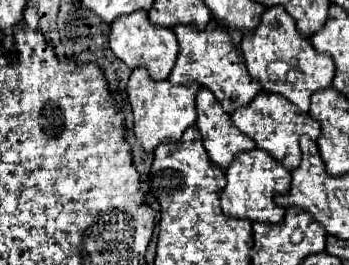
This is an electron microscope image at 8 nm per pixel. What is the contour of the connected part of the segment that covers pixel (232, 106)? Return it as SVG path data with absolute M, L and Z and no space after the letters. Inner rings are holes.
M211 20L203 30L195 30L193 26L177 24L175 28L177 40L179 40L179 58L169 74L169 82L173 84L185 84L185 82L199 82L201 86L209 88L215 98L221 102L225 112L233 112L245 104L249 104L257 92L261 92L261 86L245 68L243 54L239 48L239 36L235 36L229 28L219 24L217 20Z

